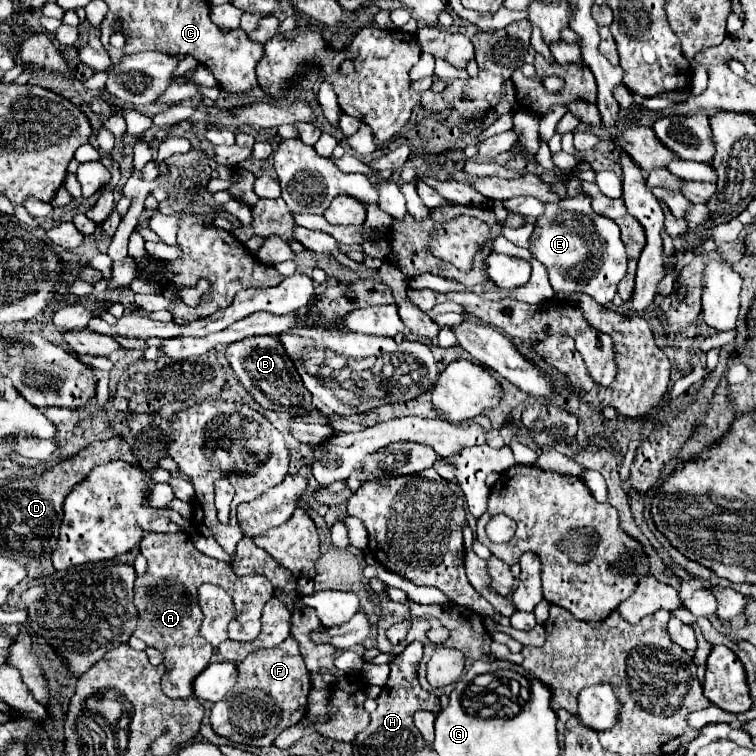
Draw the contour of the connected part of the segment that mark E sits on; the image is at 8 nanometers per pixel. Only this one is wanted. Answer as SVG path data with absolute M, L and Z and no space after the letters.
M587 194L565 198L561 204L545 204L545 214L537 218L535 238L531 238L531 254L549 270L555 290L587 292L599 304L609 304L617 292L617 284L627 274L627 252L619 236L619 226L591 208Z

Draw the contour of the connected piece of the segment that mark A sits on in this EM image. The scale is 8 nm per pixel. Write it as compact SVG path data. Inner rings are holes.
M185 532L175 534L145 534L139 544L141 554L147 558L147 572L135 580L135 606L139 610L139 622L133 632L135 638L143 640L163 652L167 674L161 680L161 688L169 698L193 696L193 680L209 666L213 646L199 636L201 610L197 604L197 588L205 582L231 588L231 596L239 606L239 616L243 626L247 626L247 638L259 634L259 618L265 602L273 596L275 588L265 576L237 576L227 562L203 556L193 546L193 540ZM247 612L247 614L243 614ZM251 616L251 626L249 626Z

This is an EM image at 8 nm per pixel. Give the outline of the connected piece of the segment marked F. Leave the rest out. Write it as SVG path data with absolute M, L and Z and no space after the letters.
M287 638L277 648L251 652L247 660L237 664L237 668L237 684L233 686L229 696L225 696L225 700L213 704L211 708L211 728L219 736L225 736L227 740L237 744L269 746L285 728L305 716L311 680L299 652L299 644L293 638Z

